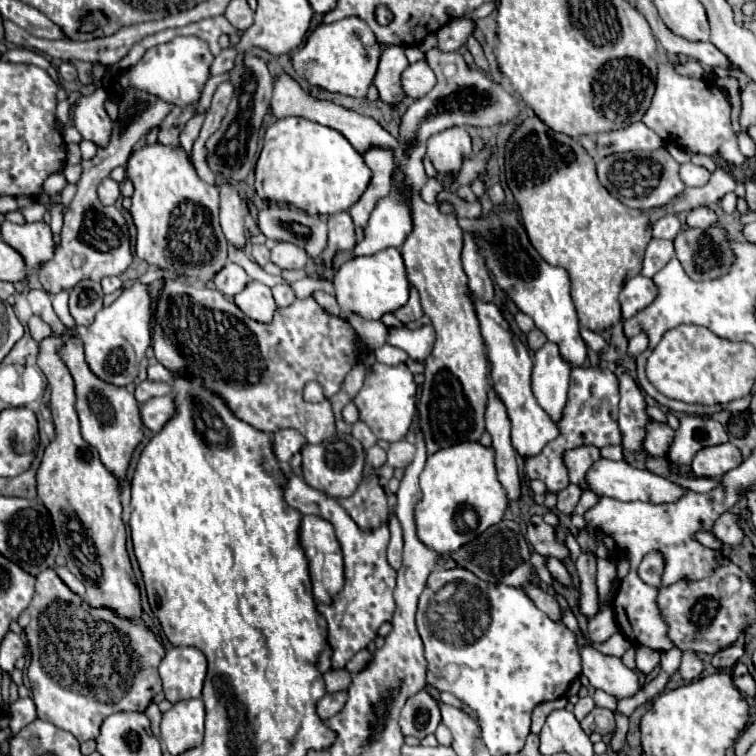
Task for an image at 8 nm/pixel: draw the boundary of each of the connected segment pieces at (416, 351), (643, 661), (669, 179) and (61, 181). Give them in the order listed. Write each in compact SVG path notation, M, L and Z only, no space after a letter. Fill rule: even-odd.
M420 326L416 330L392 330L388 332L388 344L402 348L408 352L412 360L424 362L430 354L430 348L434 346L434 328L432 326Z
M636 646L636 668L640 672L650 674L658 662L660 662L660 652L646 646Z
M658 148L652 152L610 154L610 156L602 158L596 166L598 166L598 178L600 178L602 186L628 208L648 210L648 208L656 208L656 206L664 206L672 198L682 194L686 188L678 176L680 164L668 154L666 148Z
M62 172L52 174L52 176L44 182L44 192L46 192L48 196L60 194L64 188L66 188L66 178L64 178L64 174L62 174Z

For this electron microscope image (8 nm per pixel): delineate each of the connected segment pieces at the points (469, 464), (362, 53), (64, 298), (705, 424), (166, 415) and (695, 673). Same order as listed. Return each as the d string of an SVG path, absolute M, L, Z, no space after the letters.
M464 442L438 450L428 456L420 474L422 498L414 508L416 536L430 550L448 556L460 546L480 536L492 524L498 524L506 512L506 490L498 482L494 466L494 450L478 442Z
M348 16L344 20L332 24L320 24L306 40L306 46L300 48L292 56L294 70L300 78L308 80L312 86L320 86L328 92L340 92L354 98L366 98L368 86L378 68L380 44L370 32L368 24L356 16Z
M69 291L60 292L60 294L56 294L54 296L54 300L52 300L52 304L54 304L54 310L56 310L56 314L58 314L58 318L66 324L66 326L76 326L74 324L74 320L72 320L72 316L70 316L70 312L68 312L68 298Z
M680 416L680 426L666 458L676 466L690 466L694 454L706 446L728 442L728 434L720 422L706 416Z
M172 396L150 398L148 402L144 402L140 406L140 410L142 410L144 426L148 426L152 432L160 432L164 428L166 420L170 420L170 416L174 416L174 398Z
M692 650L682 652L682 664L680 664L678 672L686 682L696 680L702 674L702 660L698 658L698 654L692 652Z

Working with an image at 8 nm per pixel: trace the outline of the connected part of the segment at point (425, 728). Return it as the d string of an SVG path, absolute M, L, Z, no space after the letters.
M416 692L402 708L400 714L400 728L404 736L416 736L418 740L434 734L440 722L440 708L438 702L426 692Z

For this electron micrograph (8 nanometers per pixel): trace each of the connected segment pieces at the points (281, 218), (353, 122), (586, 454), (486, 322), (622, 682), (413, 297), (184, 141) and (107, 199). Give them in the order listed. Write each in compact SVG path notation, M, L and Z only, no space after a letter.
M270 204L266 210L260 210L258 226L268 238L292 242L306 250L310 258L318 258L326 248L326 222L292 206Z
M282 74L276 82L274 82L274 96L272 96L272 114L276 118L286 118L286 116L302 116L302 118L308 118L308 120L314 120L322 126L330 126L338 132L342 132L350 144L358 150L358 152L366 152L368 148L372 146L378 146L378 148L390 148L394 150L396 148L396 138L392 134L388 134L374 118L368 118L368 116L360 116L352 110L346 110L338 104L332 104L332 102L326 102L326 100L316 100L312 98L308 92L304 92L296 80L292 80L288 74Z
M578 446L572 450L566 450L566 470L568 470L568 478L572 484L580 486L582 490L586 490L586 472L592 466L592 462L596 462L600 458L600 450L594 446Z
M472 296L472 302L474 302L474 308L476 308L478 322L480 322L482 338L486 342L486 354L488 354L488 364L490 364L492 388L494 388L496 396L502 400L502 404L506 408L506 414L508 414L508 420L512 424L512 446L514 446L514 450L522 458L536 456L538 452L542 452L542 448L548 442L552 442L558 436L558 426L540 408L536 396L532 394L532 386L530 386L532 358L530 358L530 352L520 342L520 338L516 338L512 334L510 324L504 320L502 312L498 310L498 306L494 302L474 300L474 296Z
M592 646L580 648L582 656L582 674L588 676L590 684L616 700L634 696L640 690L638 672L630 670L616 656L606 656Z
M412 286L410 288L410 300L406 302L406 306L402 306L400 310L394 312L394 316L402 322L402 324L410 324L422 318L422 306L420 306L420 298L418 298L418 290Z
M204 114L192 116L192 118L188 120L188 124L184 126L184 130L180 132L180 144L182 144L184 152L188 154L188 160L190 160L190 162L192 162L192 156L190 156L192 144L194 144L194 140L198 138L198 132L200 132L200 128L202 128L202 122L204 122Z
M112 178L102 180L102 184L98 186L98 198L102 200L102 204L112 206L112 204L116 204L118 196L120 196L120 184L114 182Z

